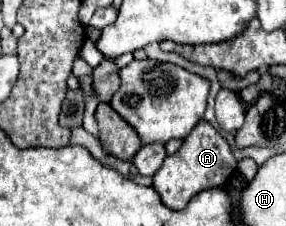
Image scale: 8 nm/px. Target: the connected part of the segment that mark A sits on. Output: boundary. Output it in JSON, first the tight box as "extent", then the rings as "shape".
{"extent":[153,120,235,210],"shape":[[[201,120],[183,140],[181,148],[165,158],[163,166],[153,176],[153,188],[157,188],[163,204],[167,204],[173,210],[183,210],[197,192],[221,186],[231,176],[233,170],[235,158],[231,154],[227,140],[207,120]]]}

